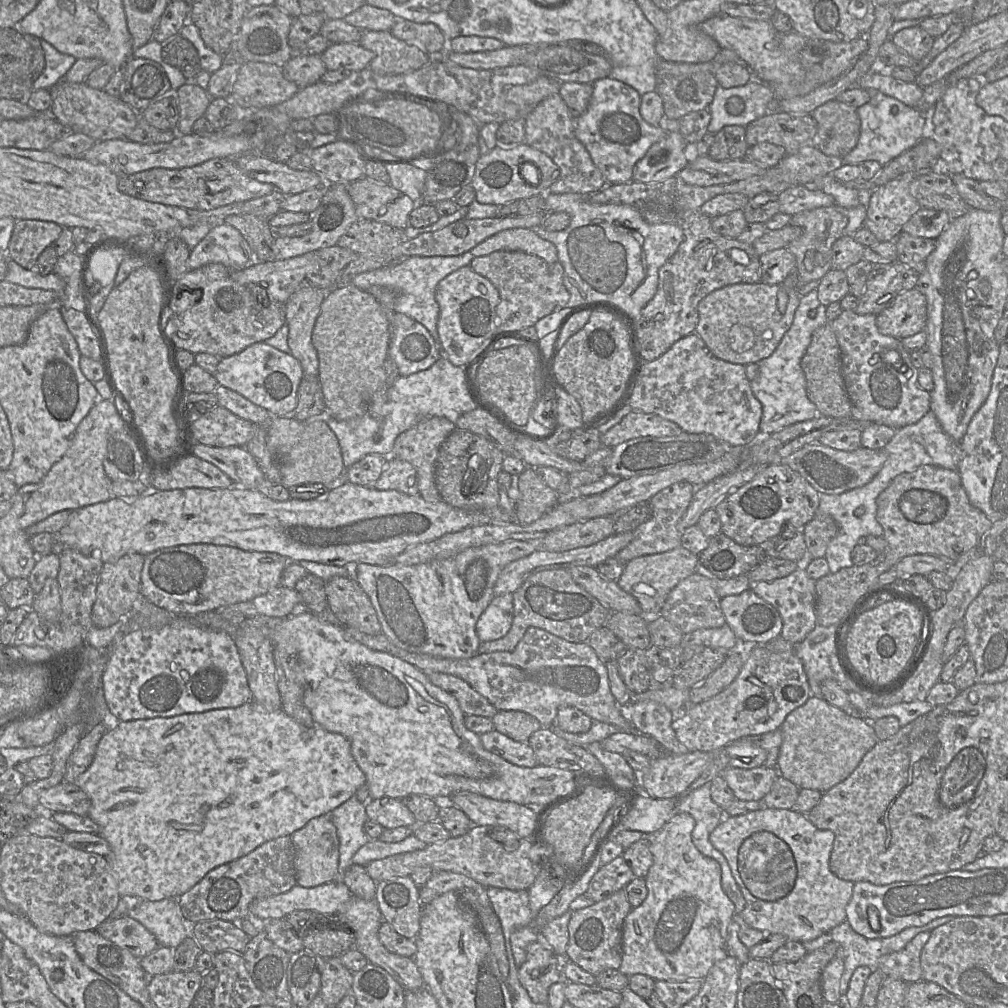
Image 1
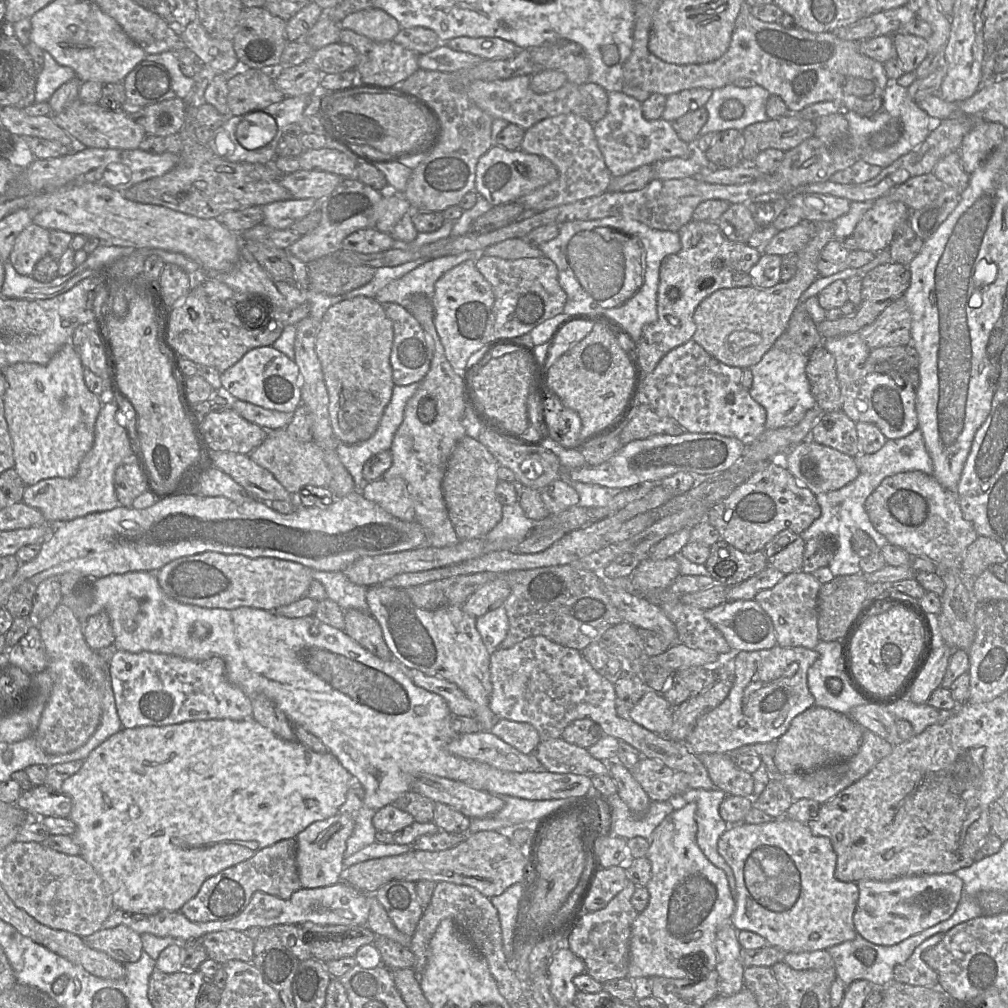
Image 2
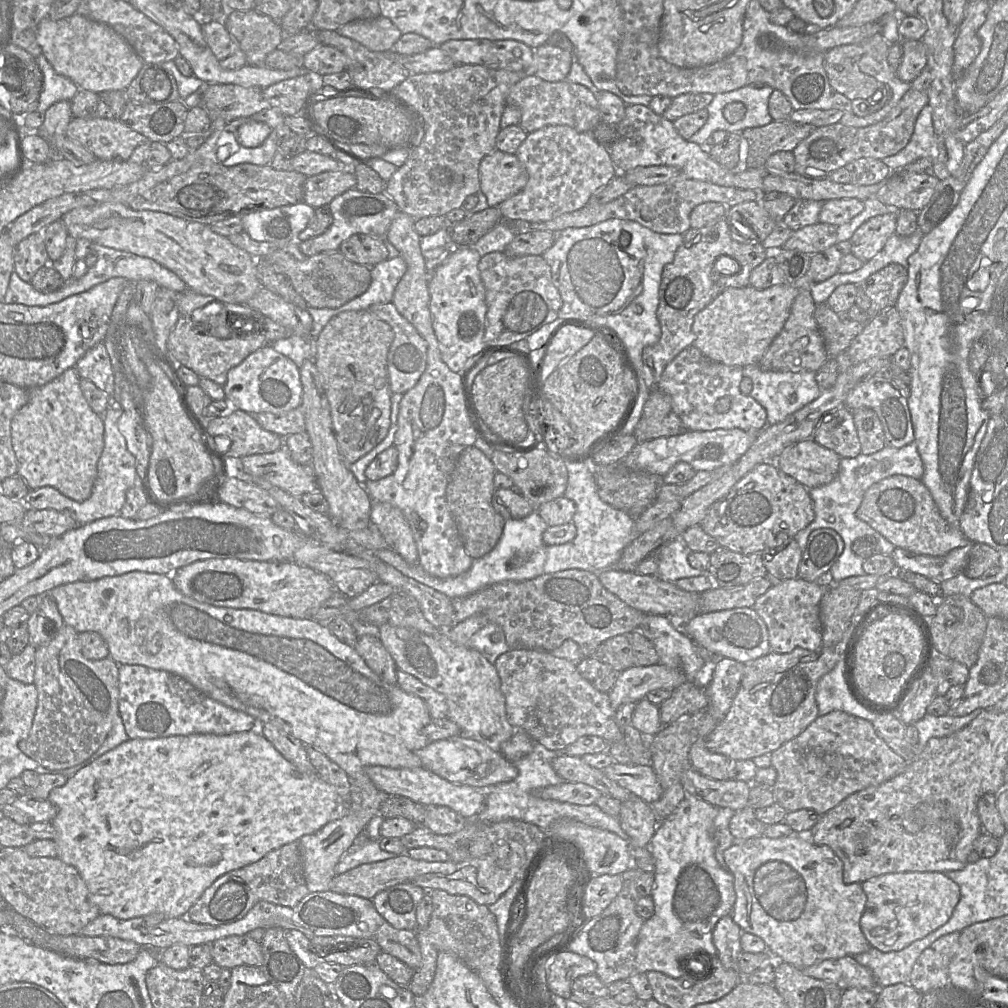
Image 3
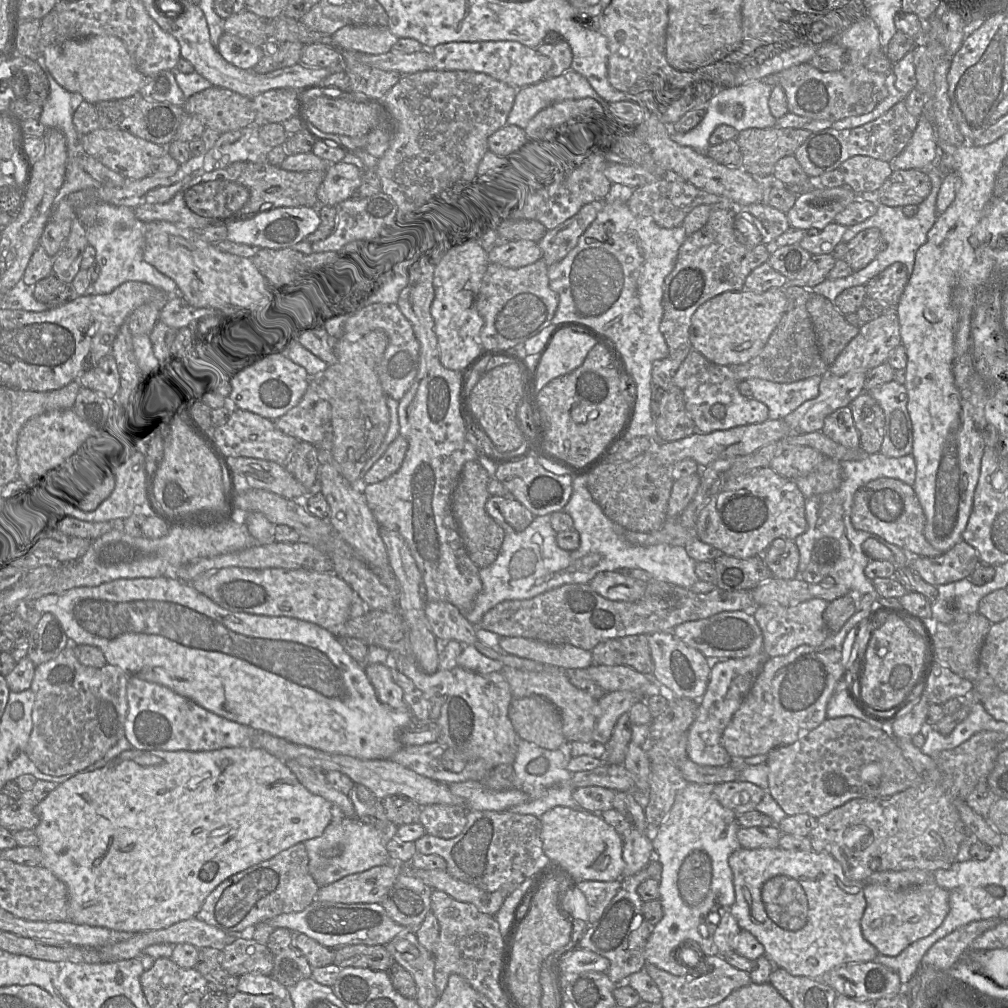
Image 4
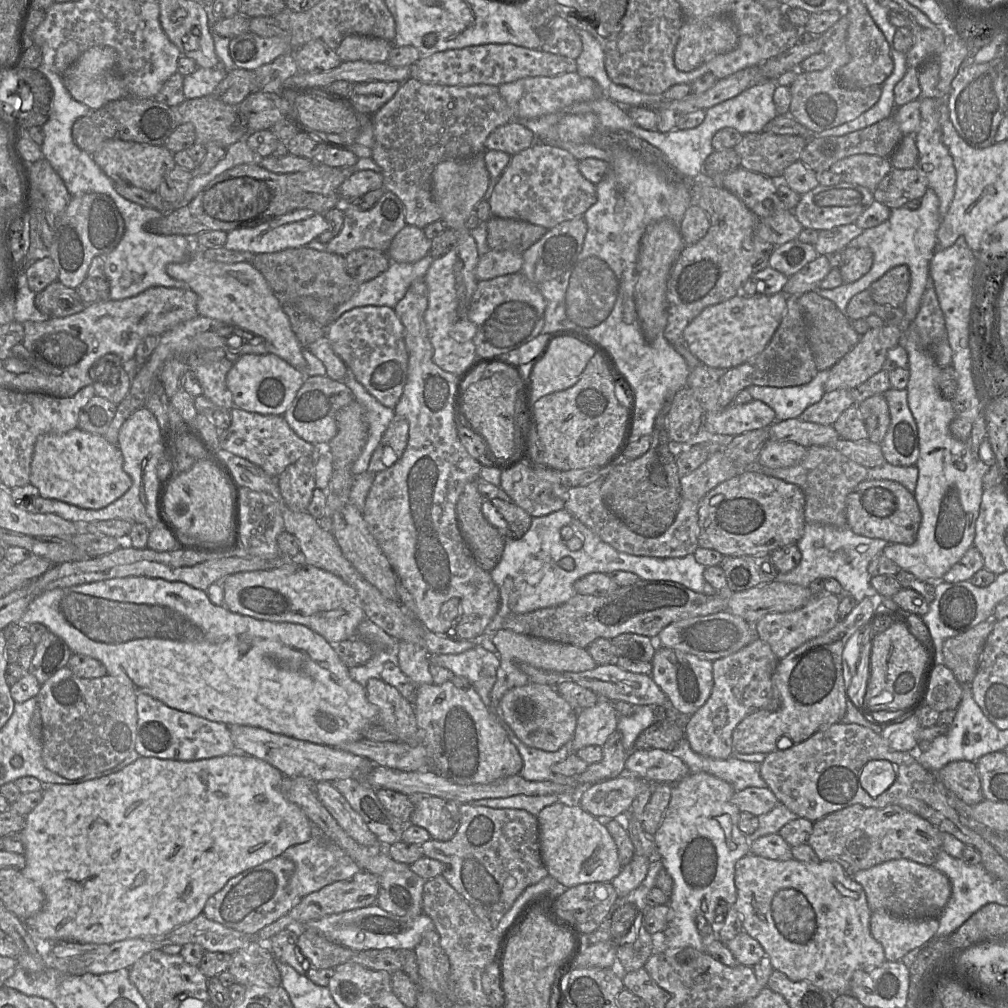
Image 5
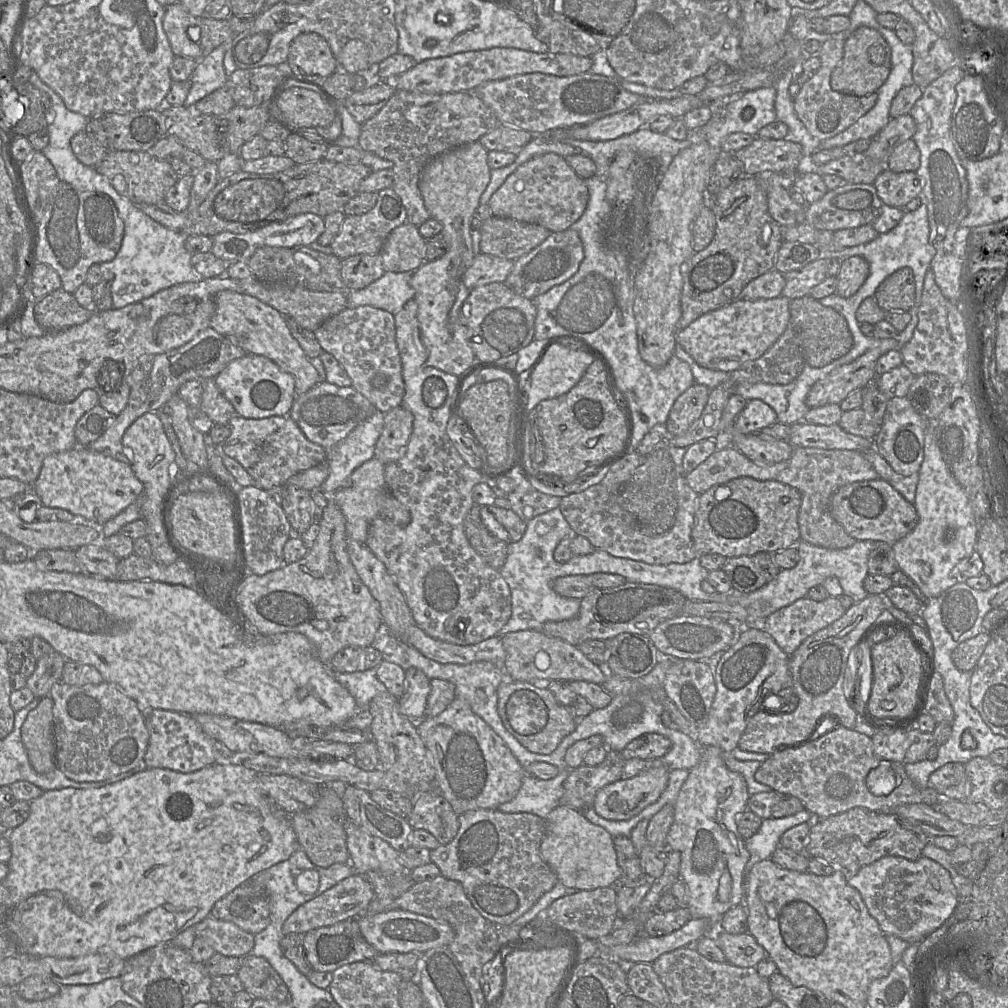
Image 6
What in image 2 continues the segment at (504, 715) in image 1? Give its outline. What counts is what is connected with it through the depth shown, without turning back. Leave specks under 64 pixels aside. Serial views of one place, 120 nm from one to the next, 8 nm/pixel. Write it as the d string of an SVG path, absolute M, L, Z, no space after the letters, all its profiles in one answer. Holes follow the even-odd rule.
M499 719L490 732L525 755L534 753L541 741L537 730L524 722Z

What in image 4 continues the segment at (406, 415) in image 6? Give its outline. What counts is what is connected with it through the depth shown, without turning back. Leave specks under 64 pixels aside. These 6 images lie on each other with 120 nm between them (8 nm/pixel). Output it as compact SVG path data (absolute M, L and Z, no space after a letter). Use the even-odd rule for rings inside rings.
M398 434L388 445L386 451L365 473L363 483L377 483L394 474L400 468L407 448L407 440Z

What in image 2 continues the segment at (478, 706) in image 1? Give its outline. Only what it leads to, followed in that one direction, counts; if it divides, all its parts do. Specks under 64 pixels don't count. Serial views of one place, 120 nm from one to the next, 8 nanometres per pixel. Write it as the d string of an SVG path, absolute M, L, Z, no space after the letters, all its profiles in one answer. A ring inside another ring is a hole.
M399 664L399 667L416 686L441 696L452 715L474 717L473 702L457 685L438 677L428 676L403 664Z

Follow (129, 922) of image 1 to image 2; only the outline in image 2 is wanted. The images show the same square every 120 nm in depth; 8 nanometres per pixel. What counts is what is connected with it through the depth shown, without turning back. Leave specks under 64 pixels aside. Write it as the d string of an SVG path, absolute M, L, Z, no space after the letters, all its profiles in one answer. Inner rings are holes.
M125 925L102 928L82 938L88 947L102 951L121 963L136 962L143 952L141 935Z

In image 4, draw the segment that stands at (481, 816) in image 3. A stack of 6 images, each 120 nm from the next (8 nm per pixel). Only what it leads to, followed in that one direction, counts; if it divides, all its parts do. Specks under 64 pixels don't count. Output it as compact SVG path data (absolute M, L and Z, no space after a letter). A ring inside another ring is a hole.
M517 735L518 752L513 762L514 788L495 791L487 788L483 782L465 781L447 784L451 792L465 799L468 810L509 811L517 814L531 814L540 818L545 812L556 806L564 806L576 811L587 811L573 799L573 788L570 784L572 774L567 769L568 749L547 750ZM539 757L548 760L548 769L544 775L533 775L527 771L527 765Z

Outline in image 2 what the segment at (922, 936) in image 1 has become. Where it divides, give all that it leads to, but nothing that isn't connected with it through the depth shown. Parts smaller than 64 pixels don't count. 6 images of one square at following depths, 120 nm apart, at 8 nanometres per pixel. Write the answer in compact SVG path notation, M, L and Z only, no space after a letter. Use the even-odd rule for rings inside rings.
M937 933L924 940L918 945L911 956L901 964L895 966L893 970L893 981L914 986L924 986L939 988L938 975L922 959L925 950L939 943L945 933Z

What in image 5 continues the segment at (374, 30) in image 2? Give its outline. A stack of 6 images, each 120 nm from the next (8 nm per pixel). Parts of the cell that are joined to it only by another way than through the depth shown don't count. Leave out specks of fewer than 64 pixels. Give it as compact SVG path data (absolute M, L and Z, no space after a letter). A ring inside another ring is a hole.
M349 35L342 40L335 52L342 62L386 62L392 47L393 43L382 38Z

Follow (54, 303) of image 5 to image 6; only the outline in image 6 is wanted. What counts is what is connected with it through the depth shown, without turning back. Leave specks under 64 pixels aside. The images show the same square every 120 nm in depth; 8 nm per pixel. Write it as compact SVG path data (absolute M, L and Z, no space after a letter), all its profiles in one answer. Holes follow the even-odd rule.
M62 288L53 291L34 306L36 322L46 333L57 333L86 322L95 310L84 308L74 295Z

